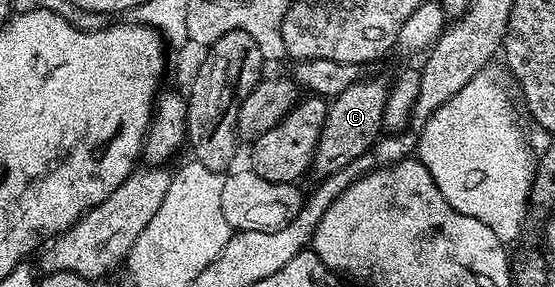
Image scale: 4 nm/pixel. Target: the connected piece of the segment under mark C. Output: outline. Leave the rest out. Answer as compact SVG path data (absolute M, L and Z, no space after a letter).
M362 78L355 86L347 86L343 94L328 101L325 129L321 131L311 165L312 171L318 172L318 177L330 176L343 166L355 162L355 158L362 156L377 143L383 132L383 110L388 97L386 81Z

